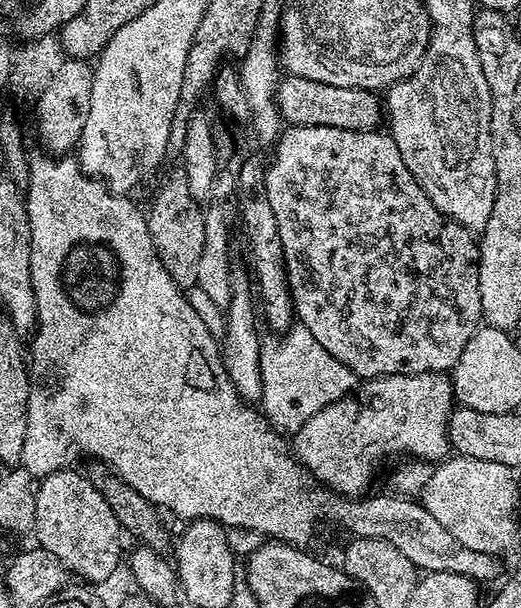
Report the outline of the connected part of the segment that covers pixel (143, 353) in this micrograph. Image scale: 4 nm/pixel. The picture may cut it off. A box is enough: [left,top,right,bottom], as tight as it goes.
[20,155,505,583]

